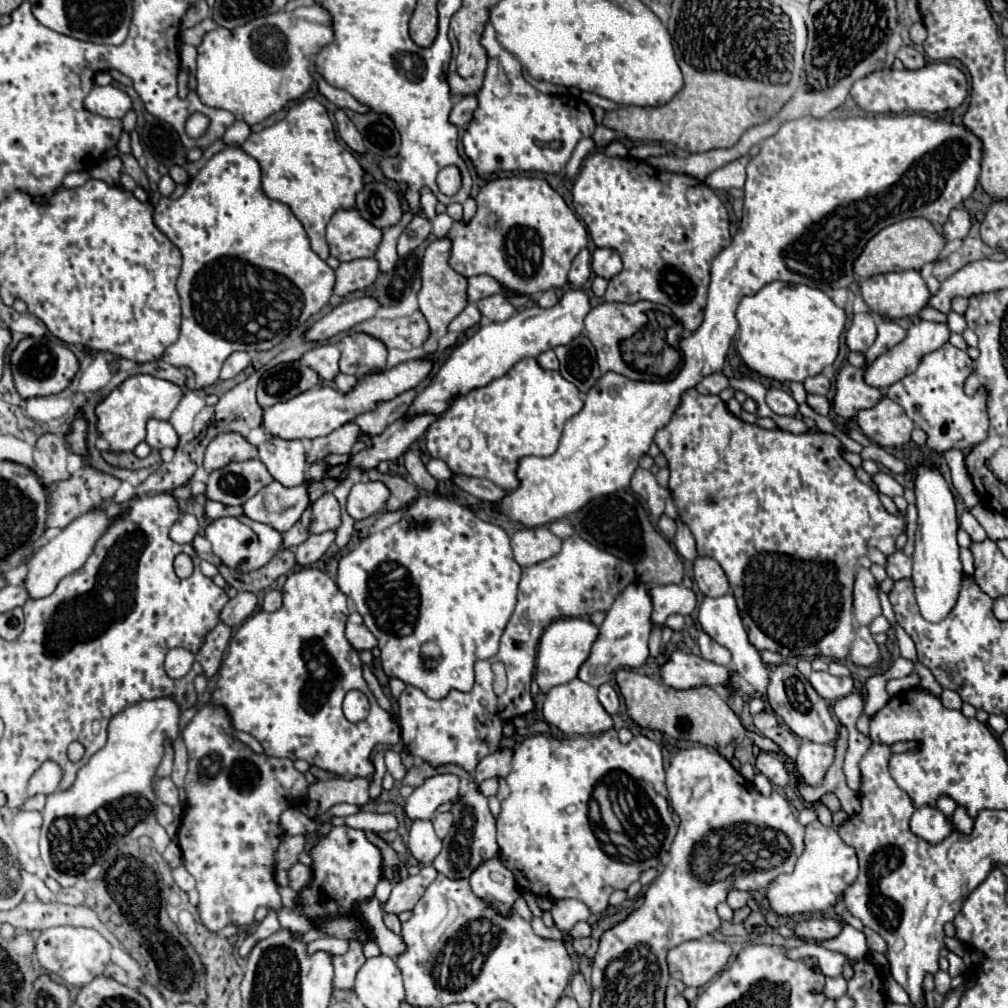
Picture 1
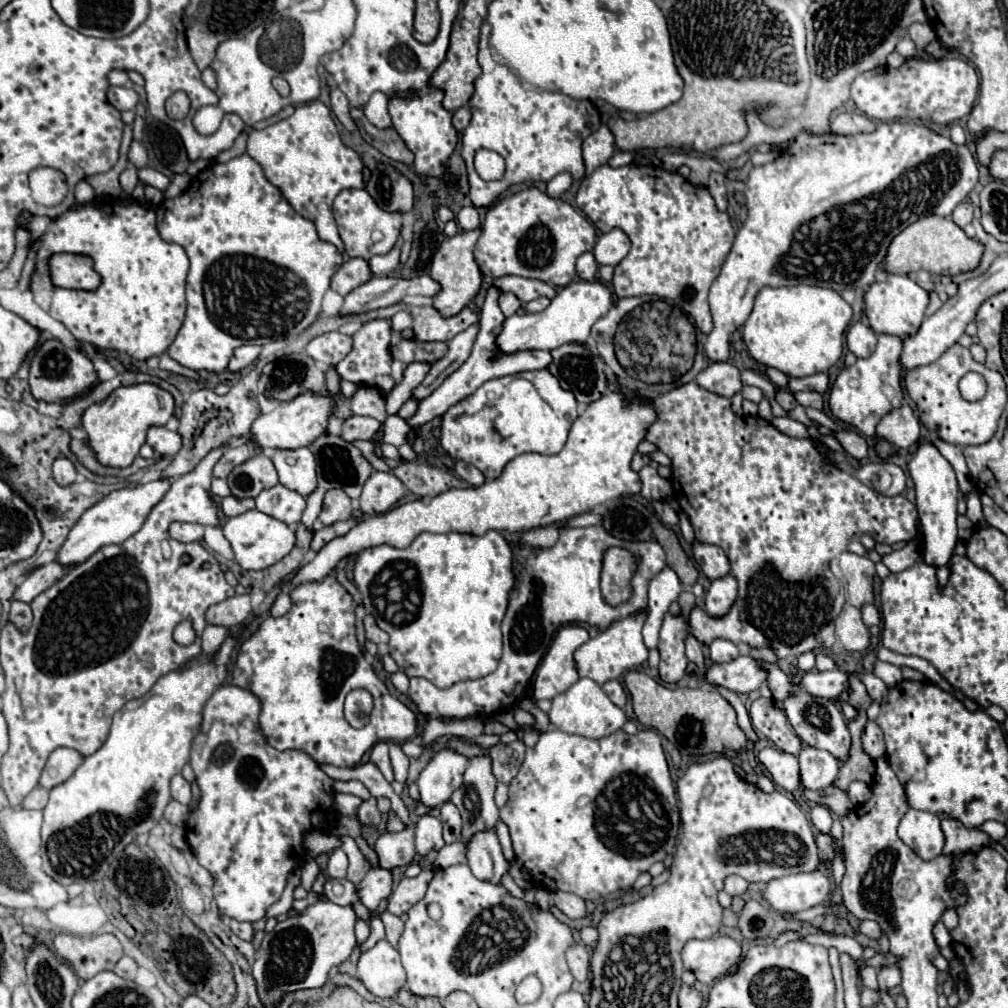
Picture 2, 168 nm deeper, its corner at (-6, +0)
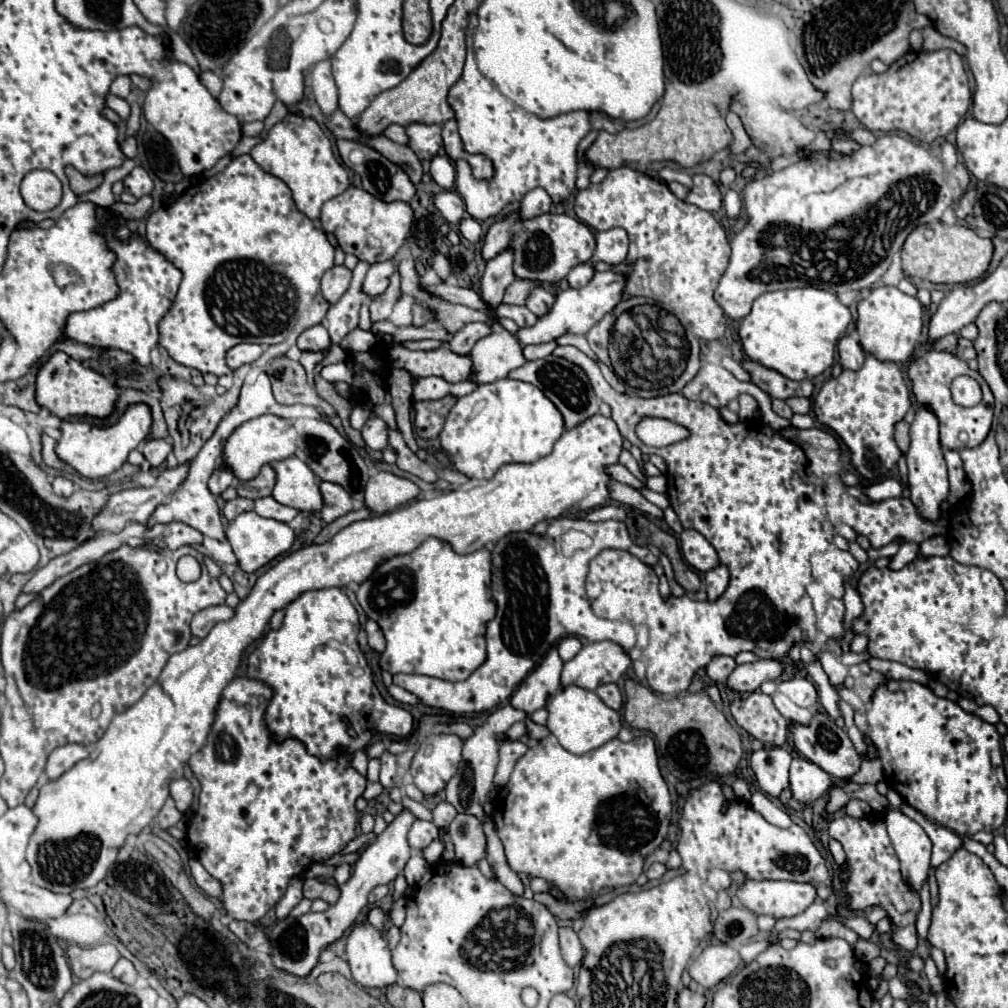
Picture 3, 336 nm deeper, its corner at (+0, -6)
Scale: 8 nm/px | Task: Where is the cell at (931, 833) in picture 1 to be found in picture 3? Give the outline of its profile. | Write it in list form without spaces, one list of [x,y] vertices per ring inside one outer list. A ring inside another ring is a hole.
[[[888,810],[884,814],[884,822],[888,826],[894,850],[900,858],[902,878],[908,880],[912,890],[920,892],[930,868],[932,842],[928,834],[922,830],[920,824],[900,814],[898,810]]]

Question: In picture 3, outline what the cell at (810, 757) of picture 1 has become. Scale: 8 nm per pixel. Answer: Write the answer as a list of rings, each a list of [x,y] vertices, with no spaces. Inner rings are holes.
[[[794,758],[790,764],[792,796],[810,812],[812,802],[818,800],[830,786],[830,776],[806,758]]]

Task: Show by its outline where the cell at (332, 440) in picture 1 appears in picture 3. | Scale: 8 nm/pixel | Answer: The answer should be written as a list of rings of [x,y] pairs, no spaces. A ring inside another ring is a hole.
[[[372,416],[364,428],[362,428],[362,436],[366,446],[370,446],[372,450],[384,450],[388,446],[388,426],[382,418]]]

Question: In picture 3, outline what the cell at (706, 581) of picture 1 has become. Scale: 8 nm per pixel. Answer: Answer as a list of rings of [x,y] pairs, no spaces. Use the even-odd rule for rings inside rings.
[[[684,530],[680,534],[680,546],[688,564],[698,572],[708,572],[720,564],[714,546],[698,530]]]

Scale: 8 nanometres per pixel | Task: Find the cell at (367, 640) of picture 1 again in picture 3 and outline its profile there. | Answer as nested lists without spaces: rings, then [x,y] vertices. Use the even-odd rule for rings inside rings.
[[[368,620],[364,628],[366,628],[366,632],[368,632],[368,646],[370,646],[372,650],[376,650],[376,652],[382,652],[384,646],[386,646],[386,640],[384,640],[384,634],[382,634],[378,622]]]

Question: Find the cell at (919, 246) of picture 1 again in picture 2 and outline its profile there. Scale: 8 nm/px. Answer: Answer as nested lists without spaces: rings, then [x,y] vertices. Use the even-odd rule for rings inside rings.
[[[924,216],[904,228],[888,246],[886,260],[882,262],[884,270],[890,274],[910,274],[918,270],[928,270],[932,274],[944,274],[954,276],[960,272],[974,270],[980,262],[984,248],[978,240],[972,240],[960,230],[952,218],[940,218],[940,216]]]

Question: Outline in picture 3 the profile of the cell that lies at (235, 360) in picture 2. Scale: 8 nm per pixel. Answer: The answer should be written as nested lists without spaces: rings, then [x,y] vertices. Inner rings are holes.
[[[236,344],[226,354],[226,364],[234,370],[234,368],[240,368],[242,364],[252,364],[254,360],[260,358],[260,354],[262,354],[260,344]]]

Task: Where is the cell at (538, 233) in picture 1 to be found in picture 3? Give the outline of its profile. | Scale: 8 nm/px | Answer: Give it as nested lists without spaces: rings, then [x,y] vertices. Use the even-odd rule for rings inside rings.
[[[512,212],[508,218],[496,222],[488,230],[482,248],[484,260],[494,258],[502,250],[506,250],[506,246],[512,246],[516,252],[514,274],[518,278],[552,284],[564,280],[574,266],[590,262],[590,256],[594,254],[596,248],[596,238],[594,232],[584,222],[566,214],[542,214],[532,220],[522,220],[518,212]]]

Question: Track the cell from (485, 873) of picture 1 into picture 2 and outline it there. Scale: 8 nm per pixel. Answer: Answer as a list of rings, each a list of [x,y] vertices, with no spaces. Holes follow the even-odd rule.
[[[494,830],[478,832],[472,838],[468,846],[468,866],[476,878],[502,884],[502,876],[508,874],[510,862],[504,858]]]

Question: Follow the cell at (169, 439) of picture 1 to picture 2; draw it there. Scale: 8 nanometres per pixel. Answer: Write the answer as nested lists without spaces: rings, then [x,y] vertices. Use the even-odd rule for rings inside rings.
[[[150,426],[148,444],[162,456],[174,456],[182,446],[182,438],[178,432],[168,430],[166,426]]]

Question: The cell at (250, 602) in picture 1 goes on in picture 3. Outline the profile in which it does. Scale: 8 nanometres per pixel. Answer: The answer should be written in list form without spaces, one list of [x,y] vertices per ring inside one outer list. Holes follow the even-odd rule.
[[[220,604],[220,606],[210,606],[210,608],[204,608],[200,610],[192,622],[190,622],[190,630],[192,630],[192,636],[196,638],[204,638],[214,624],[222,622],[222,620],[230,620],[234,616],[234,610],[226,604]]]

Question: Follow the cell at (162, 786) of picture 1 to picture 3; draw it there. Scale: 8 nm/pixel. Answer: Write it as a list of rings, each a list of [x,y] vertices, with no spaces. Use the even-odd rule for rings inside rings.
[[[178,778],[170,784],[170,796],[174,798],[176,802],[176,808],[180,812],[186,812],[192,804],[192,798],[194,798],[194,792],[192,792],[192,784],[186,780],[186,778]]]

